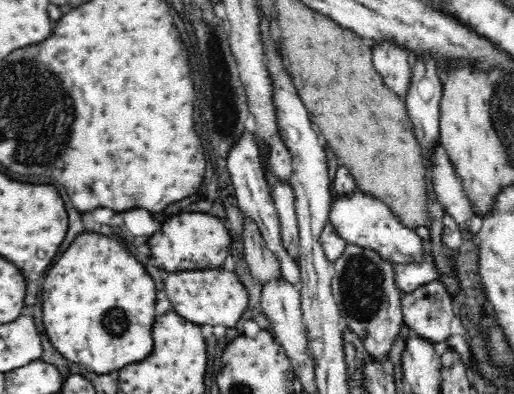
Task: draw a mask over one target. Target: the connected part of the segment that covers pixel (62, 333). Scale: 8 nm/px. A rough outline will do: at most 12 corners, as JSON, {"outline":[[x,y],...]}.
{"outline":[[81,234],[43,278],[53,346],[95,374],[153,350],[155,284]]}

